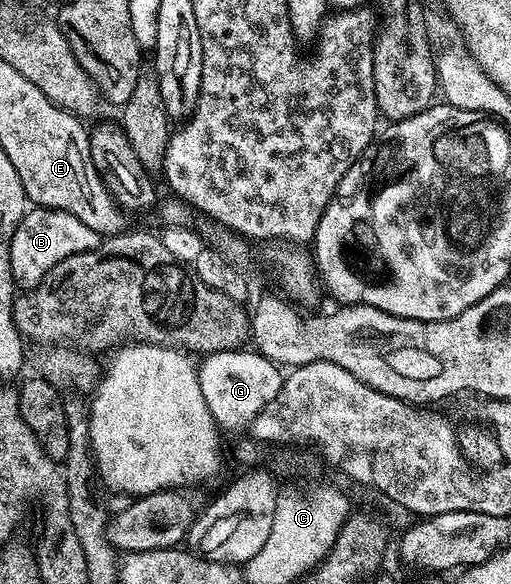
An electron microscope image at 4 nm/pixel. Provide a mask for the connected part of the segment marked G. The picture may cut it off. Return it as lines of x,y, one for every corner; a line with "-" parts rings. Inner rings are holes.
258,350
247,351
212,352
202,357
203,365
200,363
197,368
201,394
205,394
205,402
216,424
223,430
244,429
252,417
277,398
277,390
283,385
284,373
280,365
265,358

